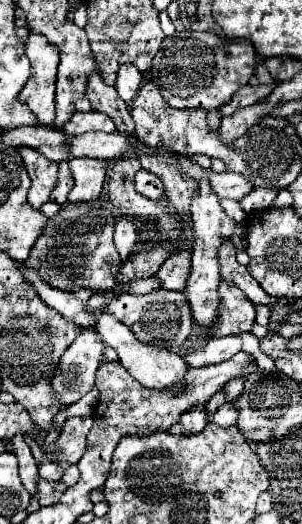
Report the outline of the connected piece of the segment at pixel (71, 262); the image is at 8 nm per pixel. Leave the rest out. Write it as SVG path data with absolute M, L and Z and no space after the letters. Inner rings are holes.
M108 196L92 204L66 202L62 210L46 224L46 232L36 240L26 264L40 272L40 278L60 290L112 290L120 274L122 260L112 242L116 210Z

